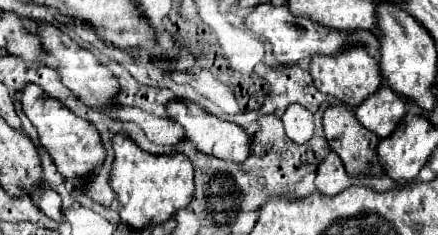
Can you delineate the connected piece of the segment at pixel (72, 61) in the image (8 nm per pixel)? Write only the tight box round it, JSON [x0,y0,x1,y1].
[36,22,118,108]

